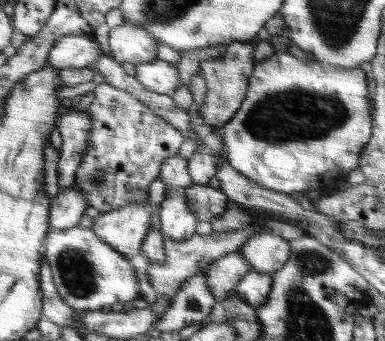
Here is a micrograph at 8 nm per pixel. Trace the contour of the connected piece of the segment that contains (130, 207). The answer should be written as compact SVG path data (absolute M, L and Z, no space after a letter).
M131 203L100 214L91 226L95 234L111 248L121 252L133 265L143 239L152 225L152 213L147 203Z

